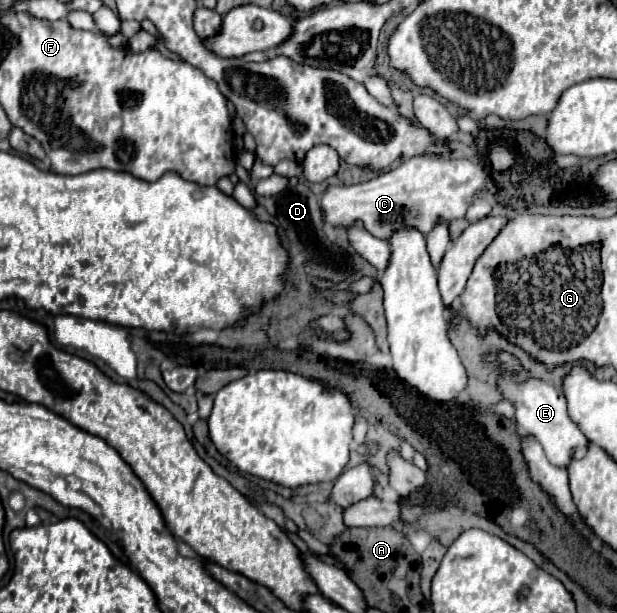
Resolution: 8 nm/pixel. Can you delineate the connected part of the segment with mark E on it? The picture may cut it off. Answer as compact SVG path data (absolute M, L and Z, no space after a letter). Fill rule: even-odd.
M512 376L502 378L500 392L504 394L506 400L510 400L516 406L518 432L534 436L534 440L542 444L548 460L554 466L566 470L572 460L584 458L590 440L584 436L584 432L580 432L580 428L576 428L576 424L572 424L572 418L568 416L568 404L562 392L540 380L526 380L524 384L516 384Z

